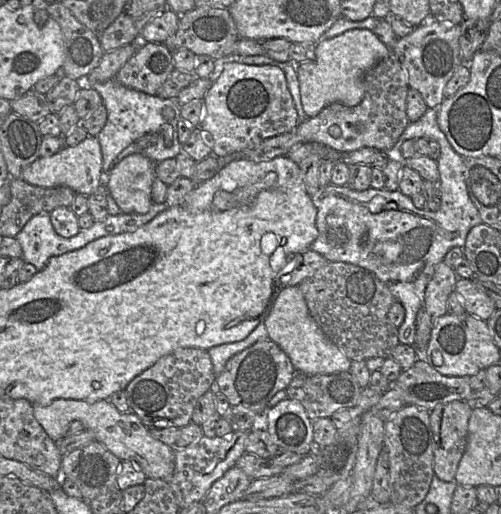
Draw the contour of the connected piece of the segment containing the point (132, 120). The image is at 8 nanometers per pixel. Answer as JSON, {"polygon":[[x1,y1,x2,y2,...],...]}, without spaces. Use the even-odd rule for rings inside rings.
{"polygon":[[115,79,95,83,91,87,100,94,102,104,107,110,106,124,96,136,101,147,104,178,114,165,114,161,121,151,146,133,159,133,157,142,141,151,141,153,153,162,176,158,182,151,182,146,177,136,177,123,181,118,180,105,177,102,177,97,162,99,157,95,149,95,142,91,125,87],[165,107,169,107,174,111,173,119,166,120,163,117,162,110]]}

